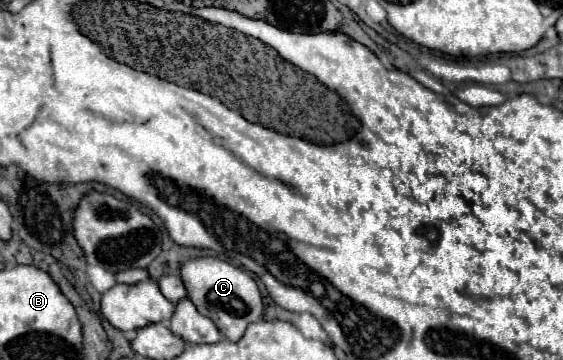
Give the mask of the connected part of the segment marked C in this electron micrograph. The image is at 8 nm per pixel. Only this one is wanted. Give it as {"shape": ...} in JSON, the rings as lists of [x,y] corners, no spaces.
{"shape":[[[208,256],[208,258],[198,258],[198,260],[188,260],[186,264],[182,264],[180,272],[188,288],[188,298],[196,304],[200,314],[208,316],[220,328],[220,332],[230,342],[240,340],[248,324],[262,320],[264,306],[262,306],[260,290],[256,282],[252,280],[252,276],[246,274],[244,270],[228,264],[226,260]]]}

